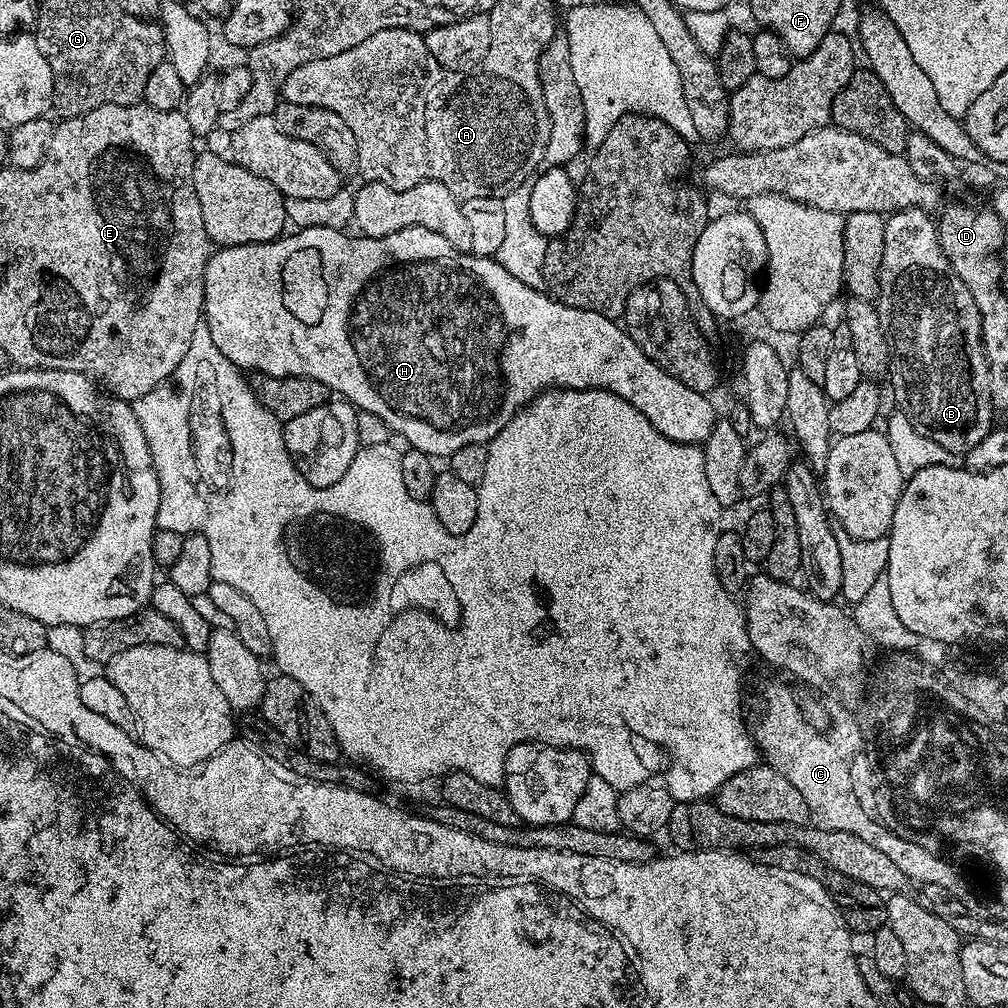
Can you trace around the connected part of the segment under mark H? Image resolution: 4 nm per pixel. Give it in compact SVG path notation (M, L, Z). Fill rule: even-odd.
M302 228L293 231L293 236L289 234L281 235L278 240L271 240L269 244L247 244L246 246L230 246L229 248L220 248L213 251L208 258L208 265L204 271L204 315L202 317L203 323L208 325L210 330L210 338L214 338L214 346L218 346L218 350L222 350L222 354L226 354L226 358L230 358L230 362L236 365L241 370L247 370L249 373L259 374L261 376L305 376L306 378L318 378L318 382L326 382L329 393L335 394L337 397L343 398L352 405L353 408L362 411L369 411L375 417L380 418L382 422L388 427L389 433L401 436L405 440L405 445L414 447L420 452L425 452L430 457L444 458L451 457L452 453L462 450L462 446L467 444L482 444L487 445L488 441L492 440L497 434L504 429L506 422L510 422L515 418L516 413L524 408L534 397L539 396L541 392L549 388L601 388L607 392L613 392L621 396L626 402L630 402L630 406L634 406L642 414L646 414L646 418L654 426L654 430L658 430L662 434L666 434L666 438L670 438L674 442L682 442L683 444L695 444L697 446L703 445L704 439L712 432L718 419L718 412L712 409L712 404L708 401L709 397L702 392L695 392L690 390L690 386L686 386L682 382L678 382L678 378L674 378L670 374L666 374L654 361L652 361L647 354L638 346L638 342L634 342L634 338L630 338L623 327L613 317L603 316L594 310L582 310L574 306L566 306L561 300L553 298L547 291L540 288L531 288L526 286L526 282L518 282L518 278L514 278L514 274L510 274L510 270L503 268L499 262L490 256L474 256L471 252L459 252L454 246L450 246L450 242L446 242L446 238L442 238L442 234L438 234L434 230L426 230L425 228L403 228L397 232L386 234L382 238L374 238L373 236L366 236L363 234L355 234L356 236L347 236L348 232L339 228Z

